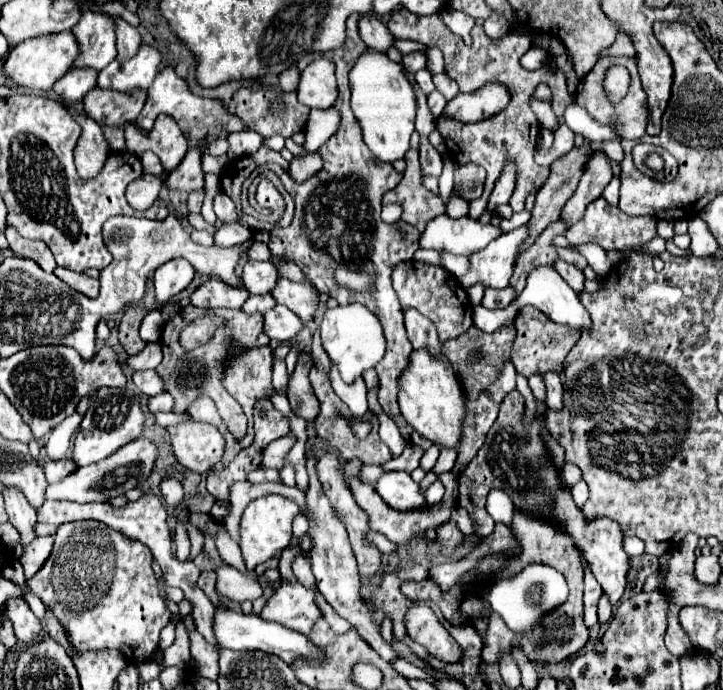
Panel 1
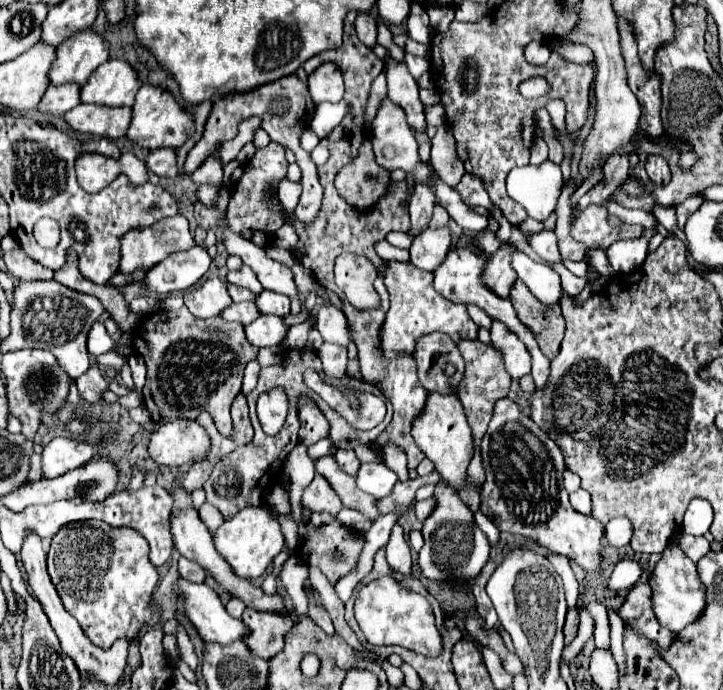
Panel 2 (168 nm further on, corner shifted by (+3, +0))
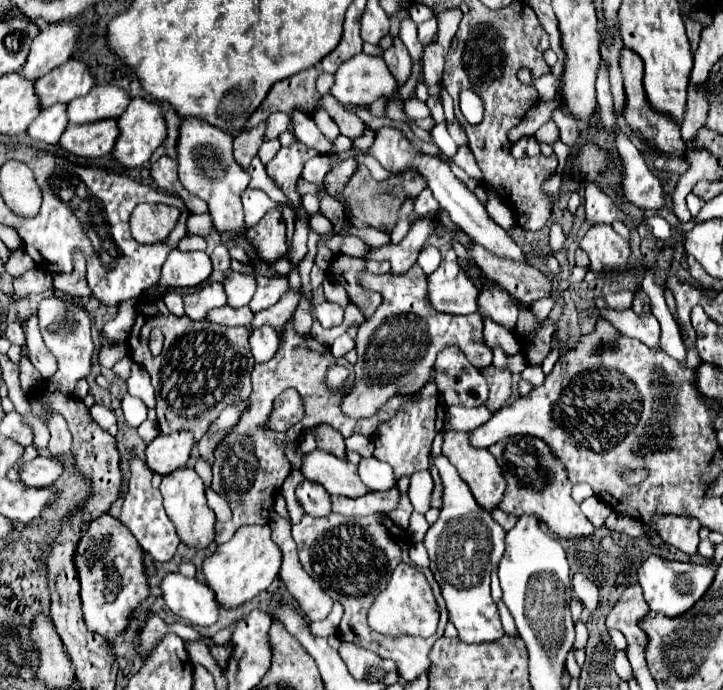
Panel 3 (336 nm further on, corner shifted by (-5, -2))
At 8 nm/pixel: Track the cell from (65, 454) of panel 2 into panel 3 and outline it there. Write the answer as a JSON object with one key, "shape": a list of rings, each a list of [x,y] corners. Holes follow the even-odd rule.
{"shape":[[[38,456],[32,462],[26,462],[20,470],[20,480],[28,486],[50,486],[66,472],[60,458]]]}

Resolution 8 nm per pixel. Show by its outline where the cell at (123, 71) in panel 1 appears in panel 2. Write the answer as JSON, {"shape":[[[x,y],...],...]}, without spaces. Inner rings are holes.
{"shape":[[[104,62],[80,90],[80,102],[98,106],[132,106],[140,82],[126,62]]]}

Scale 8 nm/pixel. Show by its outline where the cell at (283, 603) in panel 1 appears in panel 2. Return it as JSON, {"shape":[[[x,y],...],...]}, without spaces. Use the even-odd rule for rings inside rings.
{"shape":[[[246,608],[242,614],[242,622],[248,628],[248,634],[244,636],[244,644],[250,648],[250,652],[262,660],[270,660],[274,654],[282,650],[282,638],[286,630],[290,630],[294,622],[296,612],[290,614],[290,618],[282,618],[282,614],[260,614],[258,610]]]}

